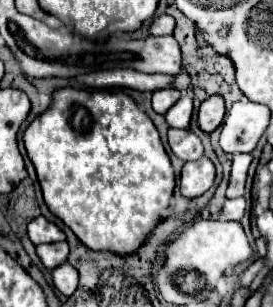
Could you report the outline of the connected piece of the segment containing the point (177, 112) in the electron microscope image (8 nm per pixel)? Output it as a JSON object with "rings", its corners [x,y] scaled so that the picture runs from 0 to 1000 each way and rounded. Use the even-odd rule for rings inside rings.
{"rings":[[[663,316],[663,322],[604,368],[604,388],[612,388],[619,414],[692,420],[700,375],[707,375],[707,329],[700,329],[692,316]]]}

